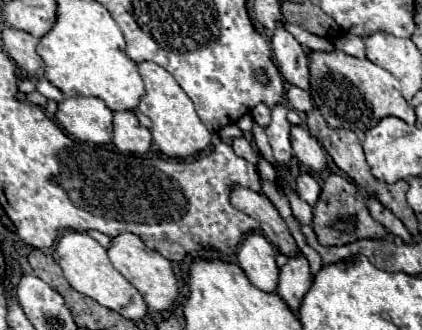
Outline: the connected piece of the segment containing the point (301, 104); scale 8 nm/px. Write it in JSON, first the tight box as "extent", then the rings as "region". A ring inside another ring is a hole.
{"extent":[288,86,312,112],"region":[[[292,86],[288,90],[288,98],[290,98],[290,104],[296,112],[310,112],[312,110],[312,102],[310,102],[310,94],[306,90],[300,90],[296,86]]]}

